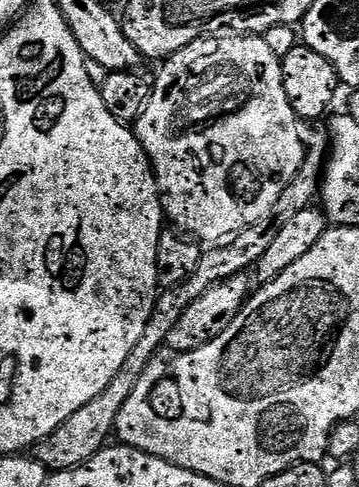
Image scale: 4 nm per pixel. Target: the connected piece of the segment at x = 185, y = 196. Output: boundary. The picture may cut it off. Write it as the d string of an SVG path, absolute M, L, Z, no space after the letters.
M235 34L234 36L208 36L193 40L193 44L171 55L162 63L162 66L163 71L157 76L154 75L151 95L141 116L133 124L133 129L139 138L139 143L143 145L148 160L151 161L151 169L155 171L155 182L159 186L159 193L163 200L166 221L170 225L172 222L175 225L172 227L176 231L187 236L194 236L203 244L219 244L224 240L234 239L235 235L240 234L242 230L247 230L256 222L260 222L269 212L269 208L277 204L281 192L287 187L289 180L298 172L303 162L305 138L304 135L299 135L300 119L295 117L293 108L289 104L289 96L285 96L282 61L274 54L273 49L269 48L263 36Z

